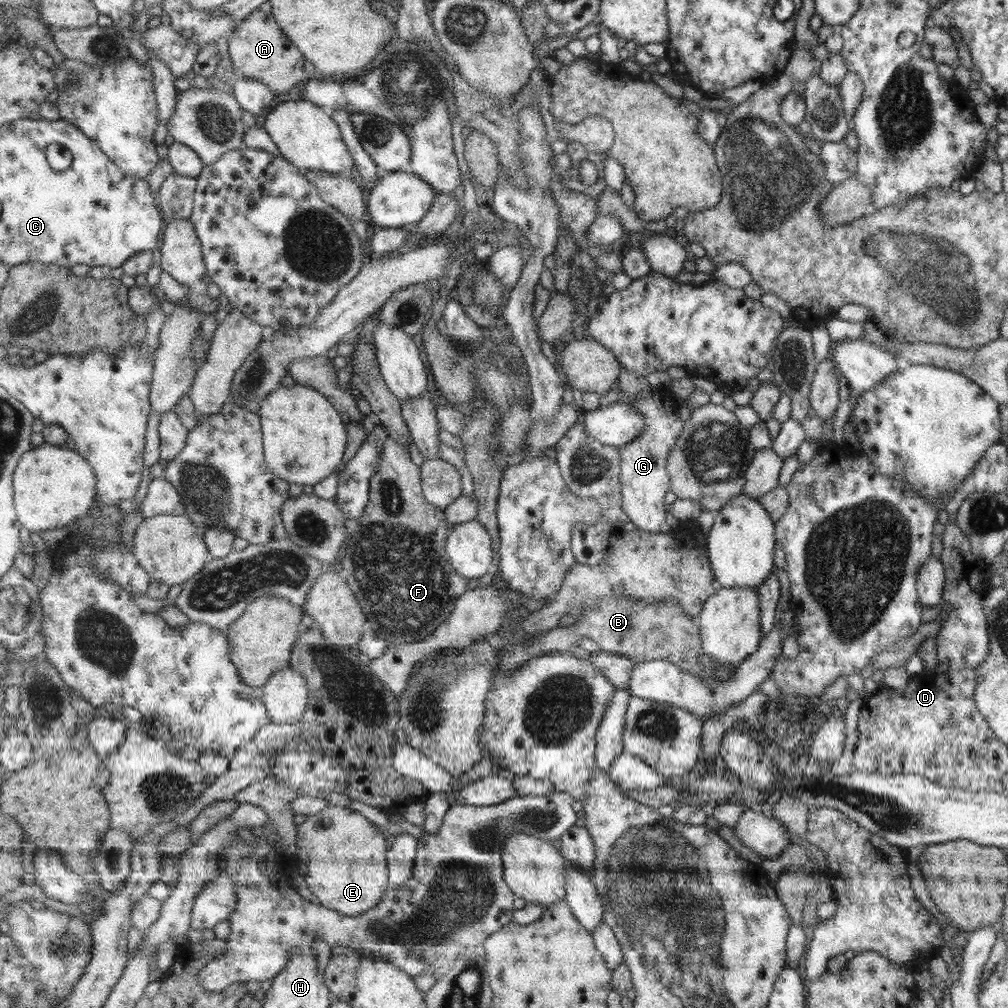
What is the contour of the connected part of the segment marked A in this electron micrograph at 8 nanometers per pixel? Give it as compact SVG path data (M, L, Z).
M257 9L244 21L240 21L233 37L230 39L229 52L239 77L243 76L251 80L257 79L259 82L266 84L276 94L279 94L279 92L285 94L285 92L292 90L295 84L306 81L303 66L305 66L307 58L299 50L298 45L287 37L282 25L278 23L272 12L268 13Z

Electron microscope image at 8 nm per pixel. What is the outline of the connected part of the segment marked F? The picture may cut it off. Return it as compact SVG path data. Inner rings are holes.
M390 435L385 439L382 459L377 474L371 479L370 484L370 503L367 505L365 515L358 520L359 527L344 543L340 552L339 565L345 571L346 581L351 588L354 589L355 596L362 605L363 612L367 612L367 620L371 624L371 628L376 634L376 637L387 640L387 644L411 644L413 642L421 642L429 635L433 635L439 627L449 618L449 615L455 610L459 597L468 591L469 579L462 574L459 574L454 565L449 560L449 555L446 551L448 536L452 529L451 524L447 522L447 516L443 509L436 507L426 499L422 487L422 469L411 460L407 445L401 444Z

